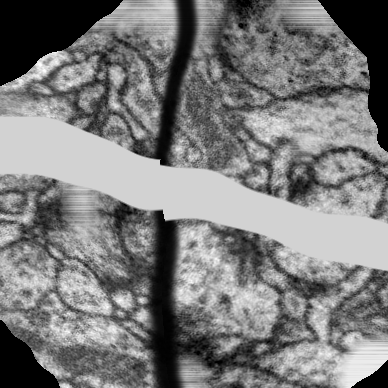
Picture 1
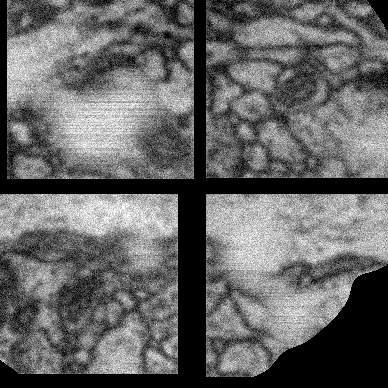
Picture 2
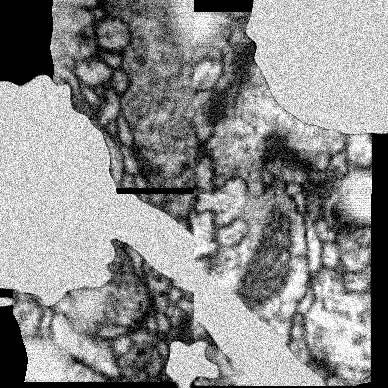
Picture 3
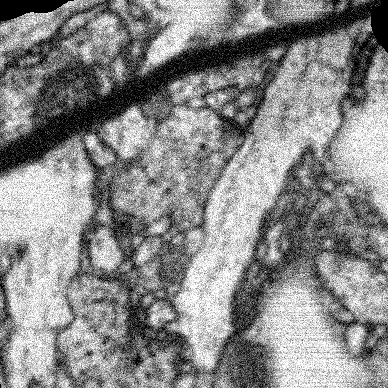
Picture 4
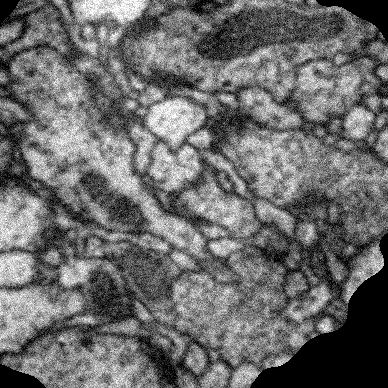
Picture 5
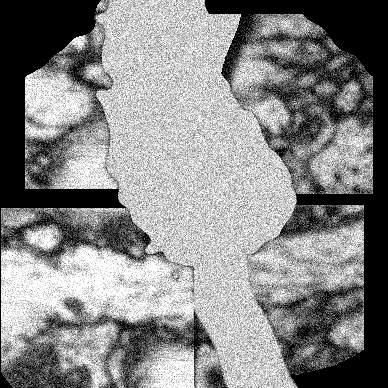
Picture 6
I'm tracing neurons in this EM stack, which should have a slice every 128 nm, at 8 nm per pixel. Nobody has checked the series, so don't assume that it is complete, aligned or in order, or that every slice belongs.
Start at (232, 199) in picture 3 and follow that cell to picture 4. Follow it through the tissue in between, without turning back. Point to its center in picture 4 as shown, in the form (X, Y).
(124, 135)

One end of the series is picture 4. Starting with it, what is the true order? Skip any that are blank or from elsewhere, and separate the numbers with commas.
4, 2, 6, 1, 5, 3

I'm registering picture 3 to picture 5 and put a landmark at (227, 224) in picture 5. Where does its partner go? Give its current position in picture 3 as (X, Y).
(240, 146)

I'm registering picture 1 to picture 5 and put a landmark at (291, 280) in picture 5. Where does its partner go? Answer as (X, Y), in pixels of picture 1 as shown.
(116, 76)

